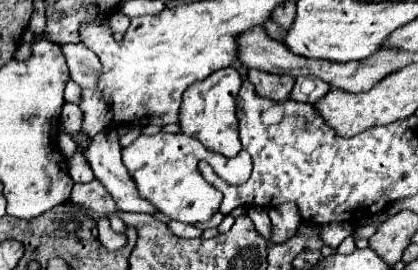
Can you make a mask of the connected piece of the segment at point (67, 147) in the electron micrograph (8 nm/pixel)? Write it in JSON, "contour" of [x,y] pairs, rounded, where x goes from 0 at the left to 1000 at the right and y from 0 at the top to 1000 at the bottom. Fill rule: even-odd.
{"contour":[[[144,493],[144,507],[139,507],[139,548],[151,578],[163,589],[179,567],[184,537],[167,515],[163,493]]]}

